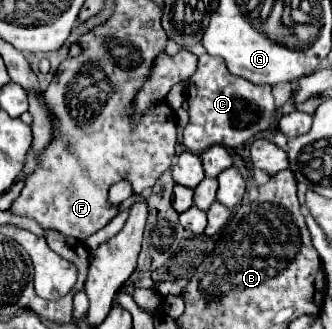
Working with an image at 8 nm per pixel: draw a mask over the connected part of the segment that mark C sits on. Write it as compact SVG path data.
M210 54L198 58L198 70L188 80L186 90L190 120L184 128L182 142L194 154L200 154L214 144L234 148L248 142L258 132L270 128L272 114L276 112L276 102L272 98L270 86L258 86L246 78L230 74L224 60Z

